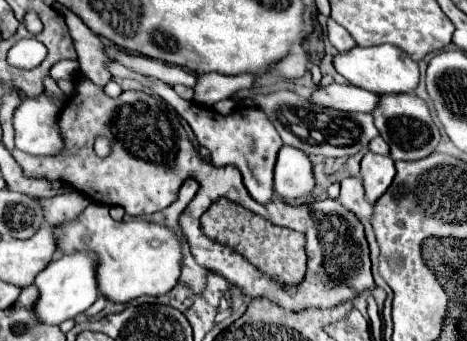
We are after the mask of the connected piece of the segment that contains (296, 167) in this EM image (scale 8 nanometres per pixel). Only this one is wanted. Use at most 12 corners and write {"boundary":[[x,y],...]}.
{"boundary":[[284,145],[274,191],[284,201],[316,187],[306,153]]}

